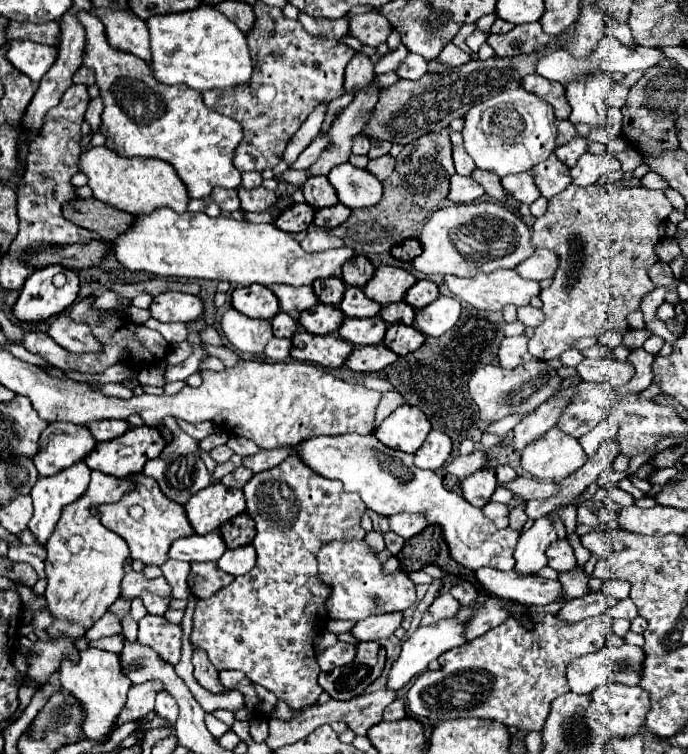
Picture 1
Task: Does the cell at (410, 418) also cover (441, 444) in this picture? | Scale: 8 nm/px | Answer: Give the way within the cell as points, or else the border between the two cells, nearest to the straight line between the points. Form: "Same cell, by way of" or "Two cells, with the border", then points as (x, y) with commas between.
Two cells, with the border (414, 454), (415, 451), (417, 451), (417, 449), (421, 447), (421, 445), (425, 442), (426, 436), (432, 430)

